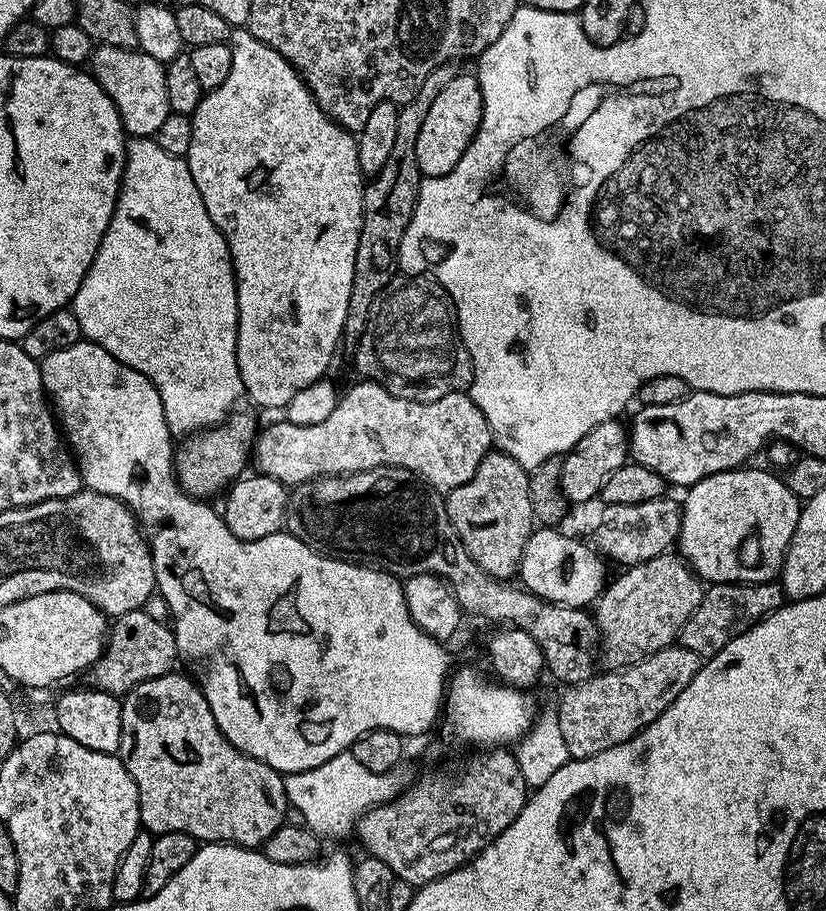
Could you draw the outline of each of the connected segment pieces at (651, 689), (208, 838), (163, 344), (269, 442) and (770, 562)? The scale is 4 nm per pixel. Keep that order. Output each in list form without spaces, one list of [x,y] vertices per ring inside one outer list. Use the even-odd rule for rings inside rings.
[[[679,646],[663,648],[658,654],[650,654],[637,664],[619,670],[604,670],[588,680],[565,687],[564,697],[555,705],[562,739],[573,760],[590,758],[634,738],[643,728],[648,728],[672,705],[674,698],[690,686],[694,674],[698,674],[702,657],[694,650]]]
[[[173,670],[167,672],[164,676],[150,678],[138,686],[134,686],[127,692],[122,700],[122,742],[118,753],[123,760],[130,778],[138,786],[140,795],[140,823],[147,831],[153,834],[162,832],[185,832],[190,834],[198,842],[223,842],[226,844],[235,844],[242,848],[259,849],[268,839],[274,830],[278,830],[281,824],[285,823],[289,815],[290,805],[286,798],[284,789],[284,776],[275,772],[266,762],[262,762],[253,756],[247,756],[244,752],[231,744],[230,741],[222,734],[220,727],[214,722],[214,714],[204,697],[204,691],[200,688],[199,683],[191,675],[179,676],[179,671]]]
[[[132,138],[128,140],[128,153],[126,154],[126,162],[124,163],[124,176],[120,180],[120,193],[116,199],[116,209],[110,218],[110,226],[106,230],[106,234],[102,238],[102,242],[98,246],[98,254],[94,258],[94,262],[90,266],[90,270],[86,274],[86,278],[82,282],[82,286],[78,286],[78,294],[72,299],[71,310],[78,318],[78,326],[82,326],[84,331],[83,339],[90,340],[92,343],[102,346],[114,358],[118,358],[118,362],[122,362],[126,366],[130,366],[134,370],[141,372],[146,378],[150,378],[150,382],[158,390],[158,394],[162,398],[162,410],[166,414],[166,422],[168,429],[171,430],[173,437],[187,438],[193,432],[203,432],[205,428],[215,428],[216,425],[221,424],[222,421],[228,416],[228,413],[237,407],[236,404],[245,395],[244,383],[238,374],[238,364],[228,364],[228,332],[235,335],[238,334],[238,298],[236,297],[236,271],[232,269],[232,256],[228,252],[228,243],[225,242],[224,236],[216,229],[214,222],[210,218],[210,214],[206,214],[206,202],[202,202],[202,194],[198,194],[198,186],[194,186],[194,174],[190,174],[190,166],[187,159],[183,155],[175,156],[168,148],[163,148],[159,144],[159,139],[156,138]],[[168,366],[174,366],[176,370],[172,370],[166,378],[158,378]]]
[[[359,383],[337,399],[334,411],[326,417],[326,422],[298,426],[284,418],[281,424],[272,424],[265,432],[263,429],[252,445],[250,460],[254,468],[256,464],[255,471],[285,486],[295,486],[316,480],[319,476],[346,476],[350,472],[365,472],[371,468],[405,468],[441,494],[452,492],[474,478],[474,470],[478,470],[494,441],[482,410],[472,401],[471,395],[455,392],[423,404],[391,396],[381,384]]]
[[[741,466],[731,468],[728,472],[719,472],[718,474],[710,474],[706,478],[702,478],[697,484],[691,485],[687,489],[688,492],[682,499],[682,507],[680,509],[680,539],[678,541],[678,552],[686,561],[689,568],[700,577],[701,581],[713,584],[767,584],[775,581],[779,577],[780,569],[784,566],[784,555],[790,546],[790,538],[794,534],[794,530],[798,526],[798,518],[800,517],[800,509],[802,501],[786,485],[783,479],[775,471],[767,470],[763,472],[760,468],[752,468],[753,466]]]

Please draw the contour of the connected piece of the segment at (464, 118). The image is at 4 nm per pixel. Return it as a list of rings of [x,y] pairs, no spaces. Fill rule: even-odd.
[[[458,74],[442,89],[442,94],[434,98],[434,106],[430,106],[430,114],[426,114],[426,122],[422,122],[422,134],[418,134],[416,153],[421,177],[445,176],[458,166],[458,158],[466,154],[466,146],[470,146],[482,122],[483,109],[482,90],[475,75]]]

